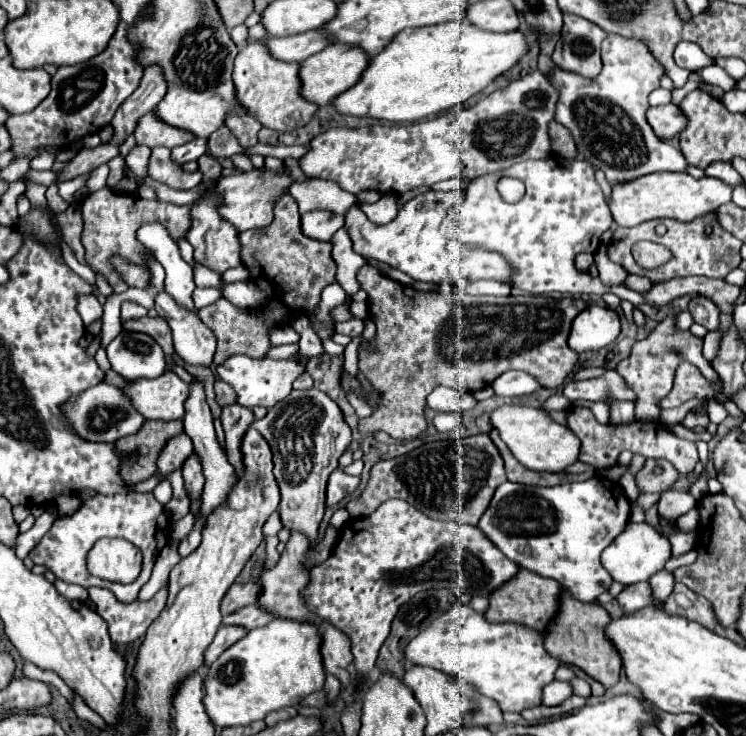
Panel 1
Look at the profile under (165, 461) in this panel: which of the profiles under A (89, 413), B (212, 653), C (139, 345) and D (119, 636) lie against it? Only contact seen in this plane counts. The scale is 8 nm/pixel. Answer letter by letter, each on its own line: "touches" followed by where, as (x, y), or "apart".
A: apart
B: apart
C: apart
D: apart

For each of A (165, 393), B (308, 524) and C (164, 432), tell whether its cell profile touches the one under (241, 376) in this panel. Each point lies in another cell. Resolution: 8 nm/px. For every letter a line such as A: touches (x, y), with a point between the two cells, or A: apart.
A: apart
B: touches (281, 400)
C: apart

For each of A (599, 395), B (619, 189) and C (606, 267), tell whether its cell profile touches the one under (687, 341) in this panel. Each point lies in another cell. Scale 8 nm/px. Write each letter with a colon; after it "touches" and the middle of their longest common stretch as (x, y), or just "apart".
A: touches (627, 384)
B: apart
C: apart

